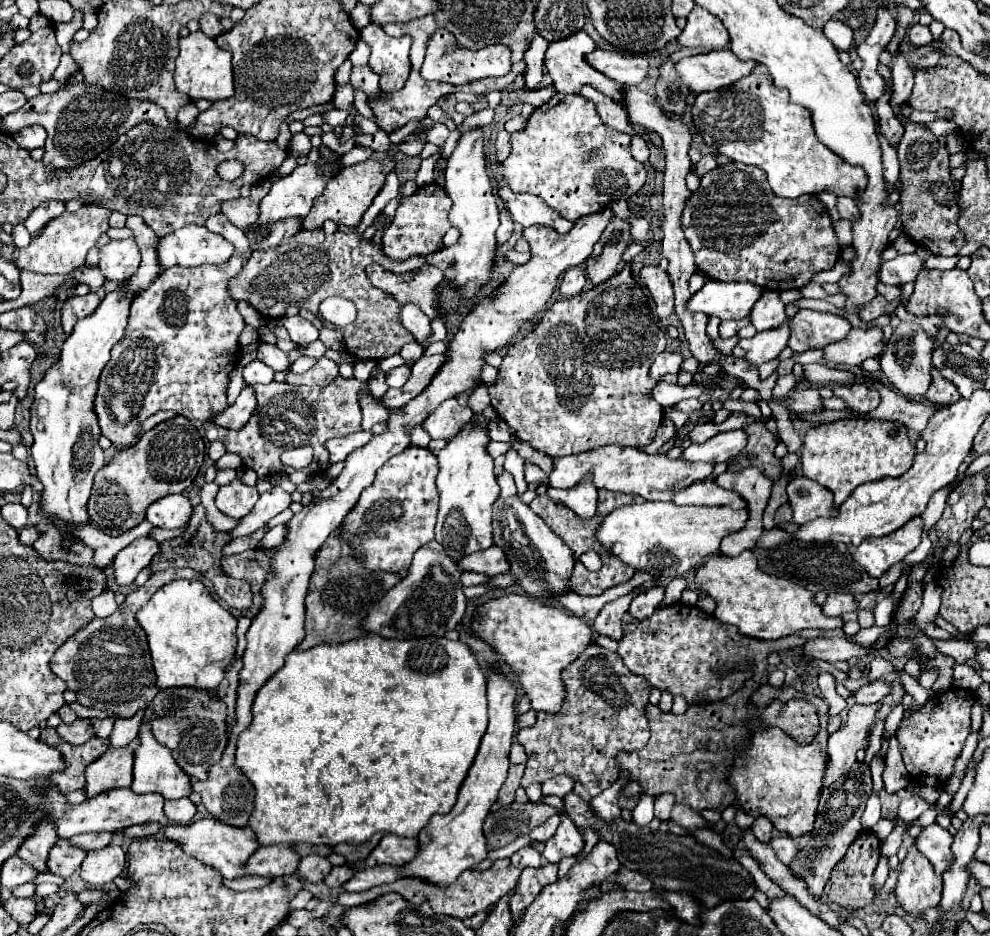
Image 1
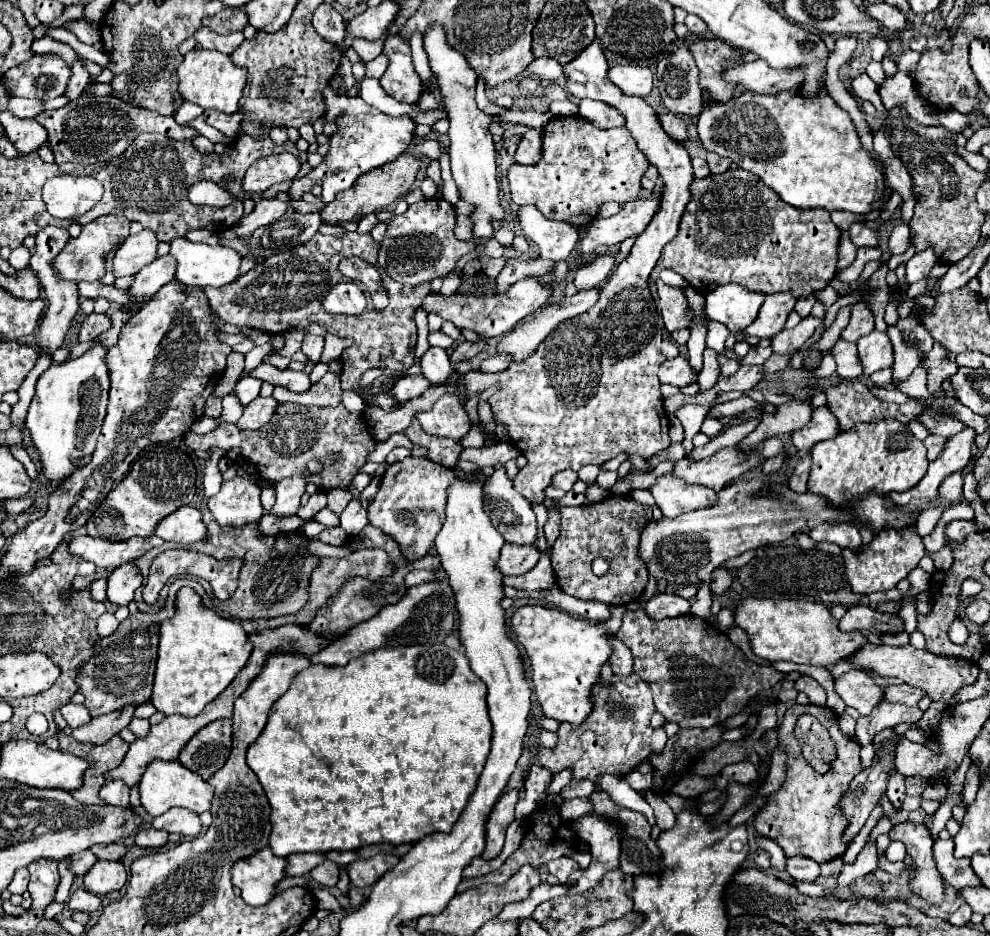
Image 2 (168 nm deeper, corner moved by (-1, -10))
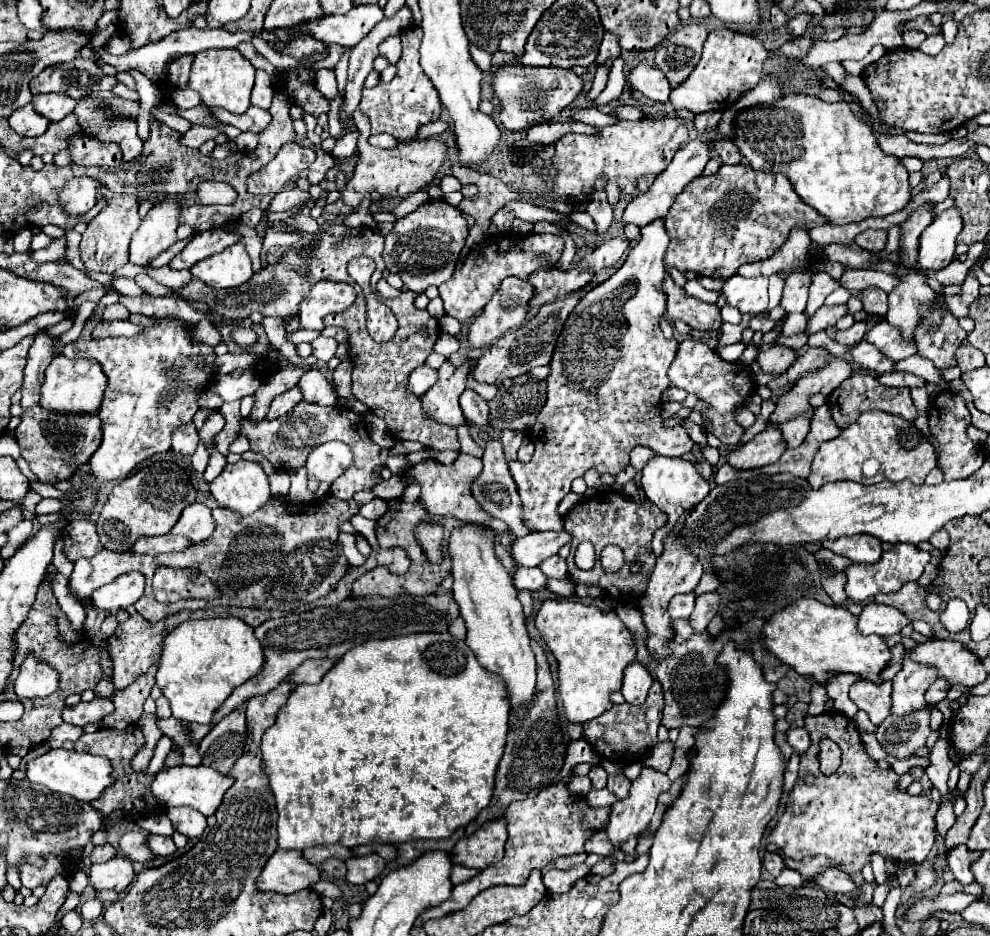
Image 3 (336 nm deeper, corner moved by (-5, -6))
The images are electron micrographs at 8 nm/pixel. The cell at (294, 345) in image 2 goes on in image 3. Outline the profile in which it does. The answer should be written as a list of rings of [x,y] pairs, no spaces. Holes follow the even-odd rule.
[[[321,279],[311,287],[307,299],[299,303],[299,317],[303,329],[323,331],[323,317],[327,313],[345,311],[355,301],[355,291],[349,283]]]

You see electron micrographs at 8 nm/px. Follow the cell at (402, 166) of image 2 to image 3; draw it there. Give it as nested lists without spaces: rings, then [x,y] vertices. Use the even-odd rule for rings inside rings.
[[[357,108],[353,113],[357,130],[360,132],[359,151],[361,157],[357,161],[357,173],[353,171],[351,181],[347,183],[345,191],[341,193],[341,199],[351,205],[357,207],[365,197],[371,195],[371,189],[379,191],[385,199],[395,199],[399,195],[409,195],[415,193],[427,185],[431,185],[431,181],[437,177],[437,171],[441,169],[445,157],[447,157],[447,145],[445,141],[439,141],[435,137],[429,139],[413,139],[409,143],[399,143],[397,147],[391,149],[379,149],[367,143],[367,137],[370,136],[370,123],[368,117]]]

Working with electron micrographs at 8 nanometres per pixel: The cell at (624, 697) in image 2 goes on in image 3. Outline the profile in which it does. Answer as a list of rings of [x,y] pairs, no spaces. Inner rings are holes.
[[[655,681],[649,689],[647,701],[641,707],[633,707],[629,703],[623,705],[613,705],[607,713],[603,713],[601,719],[593,719],[585,725],[585,739],[595,747],[595,751],[611,759],[613,763],[625,767],[627,763],[641,761],[645,755],[658,743],[658,728],[661,724],[661,711],[663,711],[663,689],[661,683]]]

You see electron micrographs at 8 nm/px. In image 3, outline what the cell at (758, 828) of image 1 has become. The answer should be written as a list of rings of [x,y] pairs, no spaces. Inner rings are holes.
[[[765,853],[765,857],[763,857],[763,867],[765,867],[773,877],[777,877],[777,875],[783,871],[785,863],[783,863],[783,859],[781,859],[777,853]]]

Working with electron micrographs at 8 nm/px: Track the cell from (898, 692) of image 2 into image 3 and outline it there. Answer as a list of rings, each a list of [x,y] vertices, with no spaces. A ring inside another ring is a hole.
[[[937,679],[937,681],[929,687],[929,691],[925,693],[927,703],[939,703],[939,701],[943,701],[943,699],[947,697],[949,689],[951,689],[951,683],[947,683],[945,679]]]

